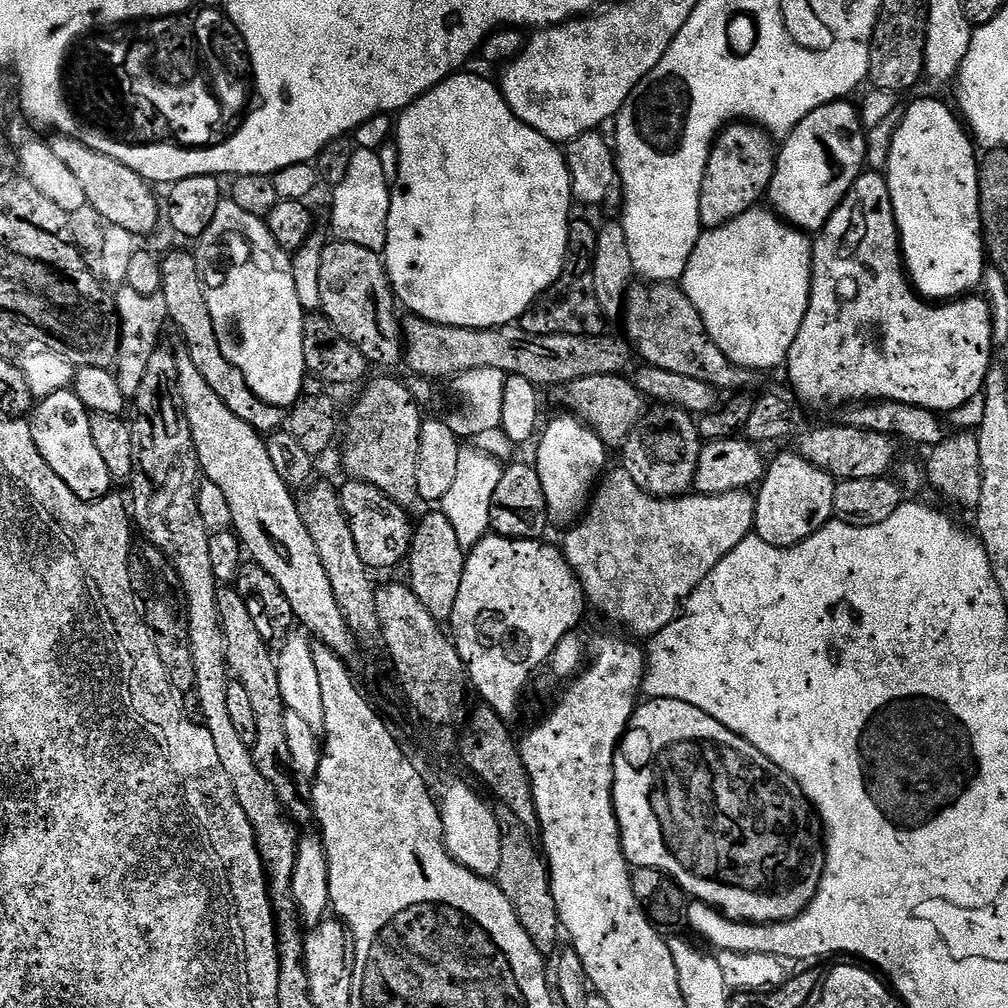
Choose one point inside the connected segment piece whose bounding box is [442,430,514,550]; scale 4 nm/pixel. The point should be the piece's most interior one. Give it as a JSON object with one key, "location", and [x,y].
{"location":[467,504]}

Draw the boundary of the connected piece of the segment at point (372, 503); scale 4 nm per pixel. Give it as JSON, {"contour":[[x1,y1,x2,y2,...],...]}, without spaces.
{"contour":[[349,479,347,483,345,488,339,489,340,501,350,522,350,534,354,534,354,542,358,545,358,554,364,565,370,570,403,565,414,531,413,521,408,521,409,513,377,485,353,479]]}

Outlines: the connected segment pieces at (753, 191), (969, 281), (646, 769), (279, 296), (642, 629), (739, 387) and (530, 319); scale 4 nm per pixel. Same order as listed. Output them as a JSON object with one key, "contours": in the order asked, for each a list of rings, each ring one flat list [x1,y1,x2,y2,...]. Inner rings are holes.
{"contours":[[[737,122,729,124,712,143,710,158,702,178,698,198,701,229,726,226,742,214,757,207,765,199,772,175,776,169,777,149,773,137,758,124],[773,144,773,148,772,148]],[[940,100,914,101,904,117,899,117,888,155,886,179,900,231,900,254,912,287,929,302,963,298,979,289,986,267,984,227,980,221,978,148,961,117,957,113,956,116]],[[645,699,637,707,616,750,612,801,620,827,624,857,628,859,629,865,632,868,653,868,663,872,665,877,675,881,693,901,715,908,721,916,727,916,729,920,746,924,781,924,784,920,793,920,798,914,802,914,806,906,810,906,814,894,818,894,818,886,824,873,826,836,822,831,820,818,815,808,809,804,808,797,796,785,794,778,790,778,778,766,774,766,774,762,770,762,770,758,762,754,762,750,750,746,746,738,726,730,722,722,710,718,710,714,698,710,698,706,690,706,677,700]],[[230,198,221,199,214,222,201,234,194,255,222,354,234,366,240,364,242,378,262,402,291,409,300,399,306,379,302,358,306,313,294,290,291,255,276,245,261,217,246,214]],[[623,470,611,472,609,471,599,481,598,487,595,489,584,515,563,533,564,544,562,543,562,551,566,562,579,578,580,584,584,588,587,603,591,607,593,604,602,615,609,616,614,623,621,624,624,628,629,628,629,630,624,630,631,633,633,637,641,638,640,636,644,636,643,638,651,638,657,636,667,624,680,615,684,601,699,586,702,578,706,578,706,574,710,574,710,570,714,570,714,566,718,566,718,562,722,562,722,558,726,558,726,554,730,554,730,550,734,550,734,546,738,546,738,542,742,542,747,536,753,535,756,523,756,497,751,491,745,490,743,492,727,492,726,494,718,494,717,496,685,494,675,498,661,498,651,496,646,490,642,490,638,486,638,482,634,482,634,478,630,478,628,472]],[[636,282,624,297,622,313,623,335,632,345,635,355,645,365,658,370,670,370,670,374,686,374,686,378,698,378,711,388,724,394,740,394,752,390,761,373,754,368,732,364,722,350,710,338,702,322,702,314,694,310,694,302,684,293,683,287,672,282]],[[573,219,568,225,568,253,564,259,564,273,546,289,535,302,525,310,518,323,526,334,545,336,546,334,570,334,571,336,603,336,606,332,606,321,598,306,598,294,594,294,594,278,592,277,592,259,596,253,595,227,591,228,584,220]]]}

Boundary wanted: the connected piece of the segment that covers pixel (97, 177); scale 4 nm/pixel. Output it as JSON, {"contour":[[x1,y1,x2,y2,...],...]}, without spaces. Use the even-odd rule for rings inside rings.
{"contour":[[57,135,51,141,54,154,78,178,82,191,88,199,87,205,98,210,106,225,122,226,122,230,130,230,138,238,148,236,156,228,156,223,162,220,162,208,156,205,153,185,143,180,130,166,122,166,122,162,114,162,101,152,95,152,82,142,71,136]]}

